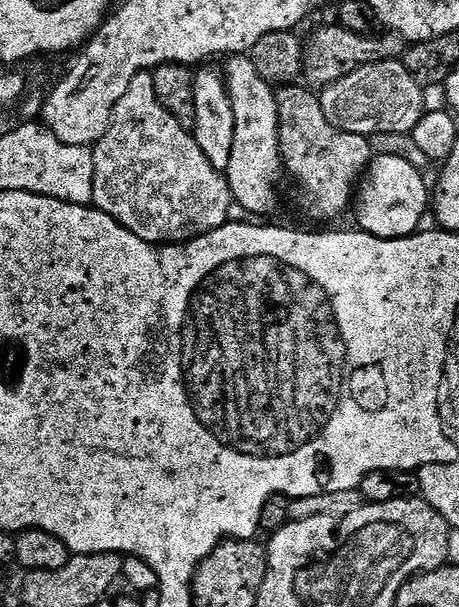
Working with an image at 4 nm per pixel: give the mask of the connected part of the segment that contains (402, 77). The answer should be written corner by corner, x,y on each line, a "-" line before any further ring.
397,58
364,64
358,70
346,74
346,78
323,89
319,98
330,126
338,130
369,138
407,137
425,114
423,92
420,84
414,82
410,70
406,70
403,59

